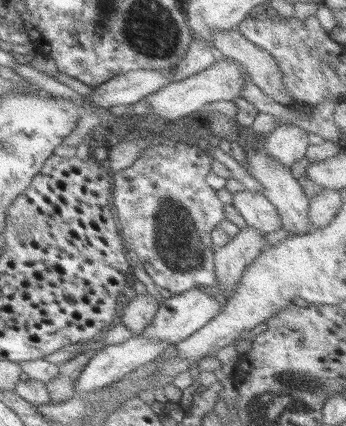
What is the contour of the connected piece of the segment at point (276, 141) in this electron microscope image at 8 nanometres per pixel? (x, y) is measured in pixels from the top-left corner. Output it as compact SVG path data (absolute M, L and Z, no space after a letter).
M279 124L263 139L261 145L270 159L289 169L305 157L305 149L309 146L307 133L292 124Z

